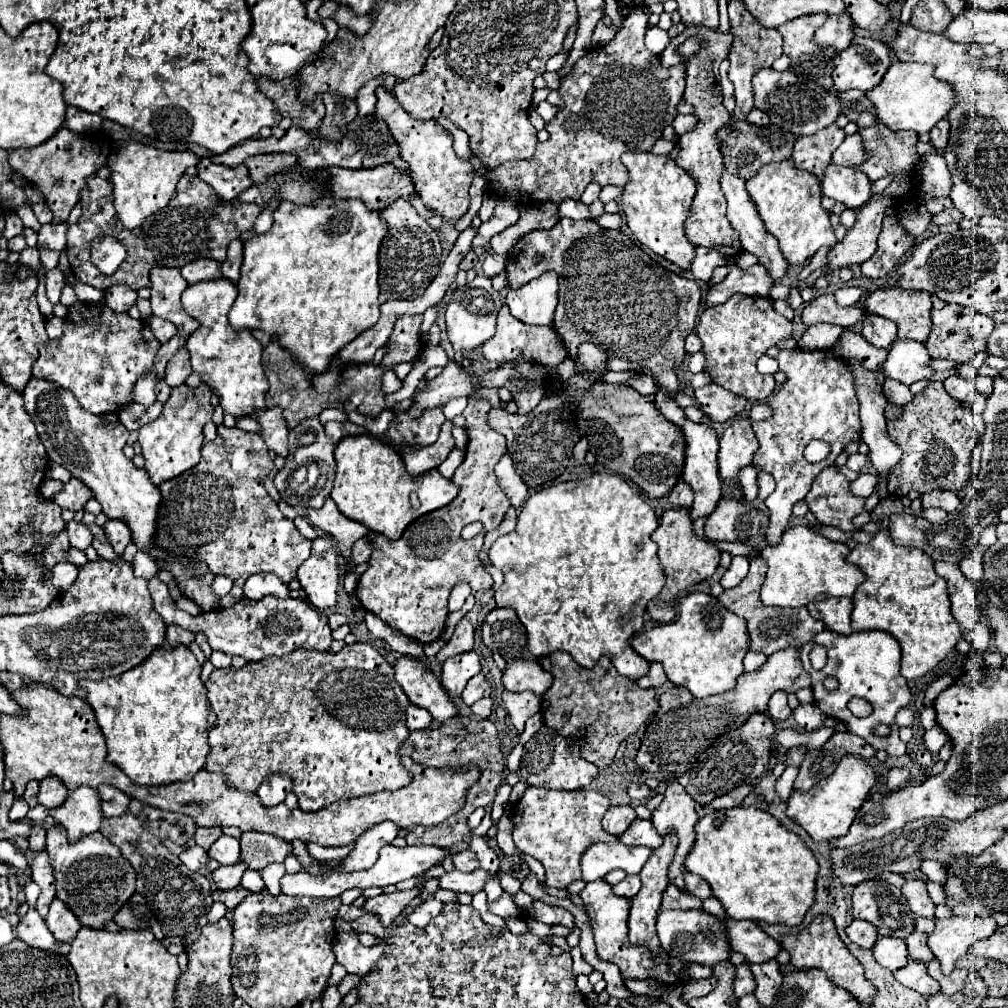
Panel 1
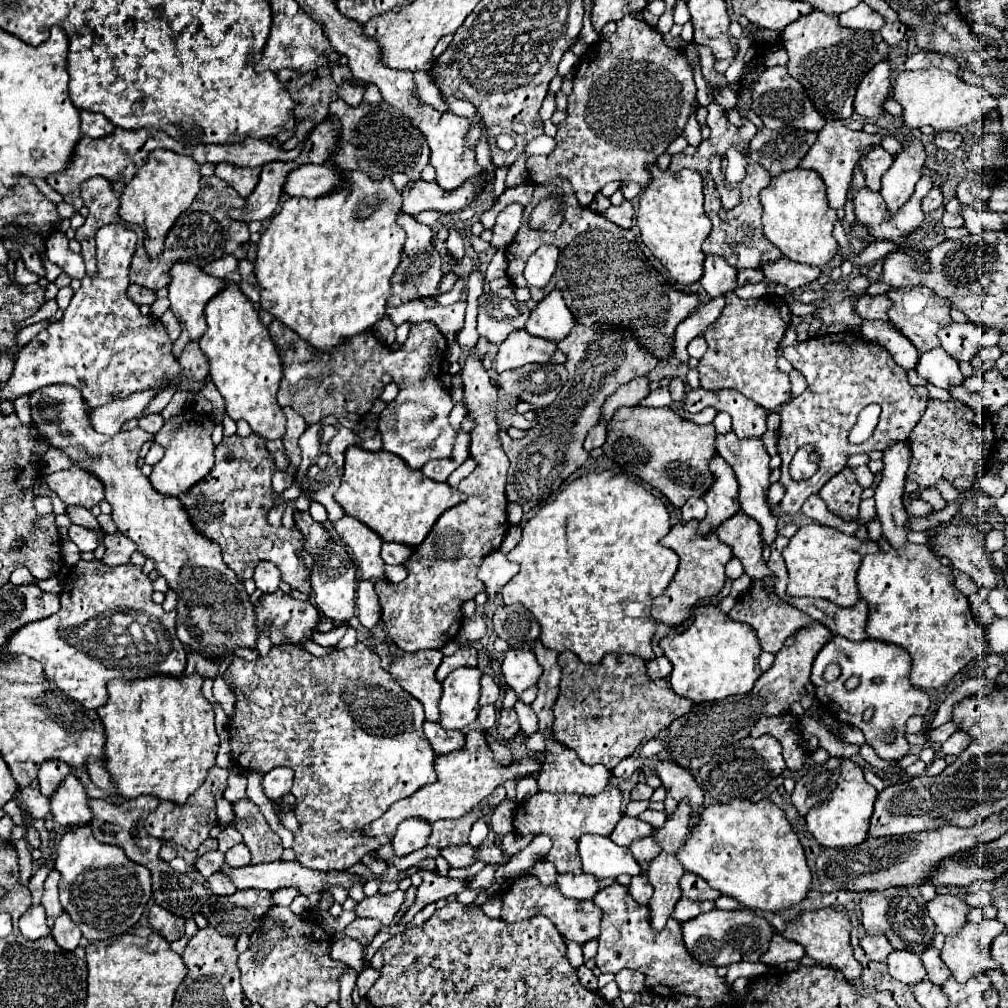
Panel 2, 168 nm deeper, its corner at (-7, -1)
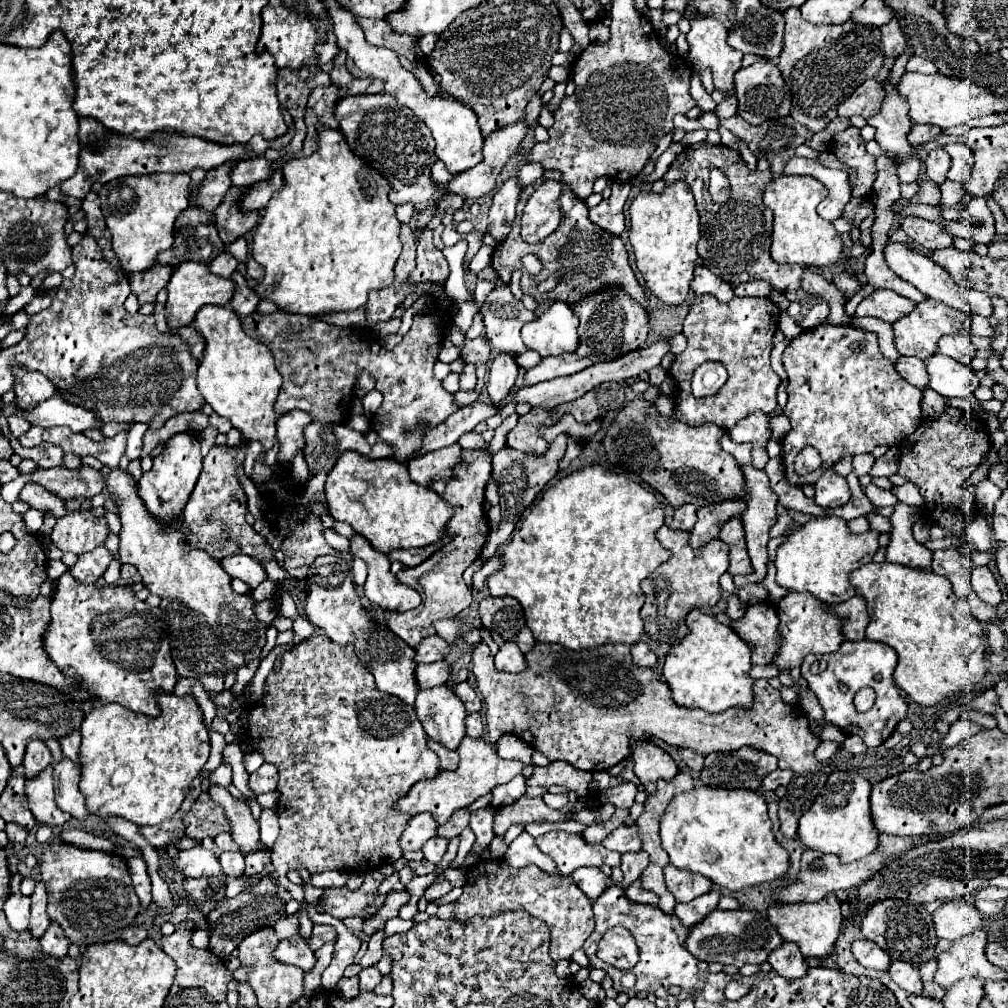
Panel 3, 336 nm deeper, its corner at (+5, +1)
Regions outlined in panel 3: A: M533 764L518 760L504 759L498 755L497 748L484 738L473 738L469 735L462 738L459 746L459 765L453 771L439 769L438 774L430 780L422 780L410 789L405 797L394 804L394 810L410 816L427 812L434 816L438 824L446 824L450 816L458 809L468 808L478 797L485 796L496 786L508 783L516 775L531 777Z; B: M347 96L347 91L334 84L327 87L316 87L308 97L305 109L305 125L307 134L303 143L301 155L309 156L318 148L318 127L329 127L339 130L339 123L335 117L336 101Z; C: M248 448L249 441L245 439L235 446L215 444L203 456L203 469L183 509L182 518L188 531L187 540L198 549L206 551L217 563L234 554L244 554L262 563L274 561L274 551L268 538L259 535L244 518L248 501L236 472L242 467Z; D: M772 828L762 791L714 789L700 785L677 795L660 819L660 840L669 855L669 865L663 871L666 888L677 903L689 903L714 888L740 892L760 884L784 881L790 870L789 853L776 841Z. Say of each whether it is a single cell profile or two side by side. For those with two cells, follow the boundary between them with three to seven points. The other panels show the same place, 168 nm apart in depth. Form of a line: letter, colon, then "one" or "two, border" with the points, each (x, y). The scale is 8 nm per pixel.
A: one
B: one
C: one
D: two, border (669, 864), (673, 864), (677, 868), (684, 868), (691, 872), (702, 874), (714, 887)

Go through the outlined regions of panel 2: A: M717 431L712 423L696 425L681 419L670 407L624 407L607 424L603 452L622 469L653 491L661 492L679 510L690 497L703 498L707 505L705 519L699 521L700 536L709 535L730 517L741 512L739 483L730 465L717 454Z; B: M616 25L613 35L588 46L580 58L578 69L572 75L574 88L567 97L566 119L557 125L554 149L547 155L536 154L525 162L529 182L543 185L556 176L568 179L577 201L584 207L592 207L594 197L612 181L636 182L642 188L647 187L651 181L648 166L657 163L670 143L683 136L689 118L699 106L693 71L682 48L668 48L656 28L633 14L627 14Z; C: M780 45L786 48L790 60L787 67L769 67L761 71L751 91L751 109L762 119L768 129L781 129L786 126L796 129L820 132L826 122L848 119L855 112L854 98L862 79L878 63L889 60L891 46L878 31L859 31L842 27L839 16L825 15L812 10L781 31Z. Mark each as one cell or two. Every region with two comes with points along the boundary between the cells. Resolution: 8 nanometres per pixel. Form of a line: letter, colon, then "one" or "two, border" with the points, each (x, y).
A: two, border (717, 454), (708, 464), (712, 475), (712, 484), (703, 497)
B: one
C: two, border (787, 67), (789, 74), (801, 84), (814, 109), (827, 121)

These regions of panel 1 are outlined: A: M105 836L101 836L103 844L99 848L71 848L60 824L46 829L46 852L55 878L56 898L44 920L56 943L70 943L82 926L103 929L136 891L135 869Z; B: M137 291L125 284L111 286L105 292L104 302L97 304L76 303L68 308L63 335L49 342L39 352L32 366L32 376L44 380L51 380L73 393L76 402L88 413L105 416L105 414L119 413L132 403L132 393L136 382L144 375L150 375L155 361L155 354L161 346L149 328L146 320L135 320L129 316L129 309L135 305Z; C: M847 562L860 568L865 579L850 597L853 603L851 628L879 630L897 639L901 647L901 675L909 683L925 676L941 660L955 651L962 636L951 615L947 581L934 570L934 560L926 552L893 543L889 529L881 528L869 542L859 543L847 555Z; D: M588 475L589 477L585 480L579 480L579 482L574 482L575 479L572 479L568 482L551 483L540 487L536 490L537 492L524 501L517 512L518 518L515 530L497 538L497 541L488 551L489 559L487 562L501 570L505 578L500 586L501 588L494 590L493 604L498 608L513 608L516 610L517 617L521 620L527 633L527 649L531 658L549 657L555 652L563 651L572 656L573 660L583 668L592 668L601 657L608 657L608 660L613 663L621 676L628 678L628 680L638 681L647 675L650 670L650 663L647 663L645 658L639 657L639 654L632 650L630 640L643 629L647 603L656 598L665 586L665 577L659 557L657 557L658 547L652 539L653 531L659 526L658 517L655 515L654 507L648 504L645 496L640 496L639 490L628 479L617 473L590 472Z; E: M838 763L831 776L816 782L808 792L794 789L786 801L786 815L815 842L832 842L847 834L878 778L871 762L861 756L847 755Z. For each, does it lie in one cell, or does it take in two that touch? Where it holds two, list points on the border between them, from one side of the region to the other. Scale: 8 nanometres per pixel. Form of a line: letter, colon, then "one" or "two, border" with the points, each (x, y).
A: two, border (56, 898), (58, 897), (72, 911), (82, 925)
B: two, border (104, 302), (116, 313), (127, 313)
C: one
D: one
E: one

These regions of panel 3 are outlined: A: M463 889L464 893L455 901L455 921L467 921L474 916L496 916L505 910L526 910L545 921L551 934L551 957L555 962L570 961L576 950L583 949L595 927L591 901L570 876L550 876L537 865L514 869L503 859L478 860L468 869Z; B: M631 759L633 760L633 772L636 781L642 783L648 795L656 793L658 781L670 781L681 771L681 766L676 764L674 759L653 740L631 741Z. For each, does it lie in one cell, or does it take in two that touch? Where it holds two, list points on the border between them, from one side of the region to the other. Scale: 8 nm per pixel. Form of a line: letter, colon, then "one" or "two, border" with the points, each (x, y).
A: one
B: one

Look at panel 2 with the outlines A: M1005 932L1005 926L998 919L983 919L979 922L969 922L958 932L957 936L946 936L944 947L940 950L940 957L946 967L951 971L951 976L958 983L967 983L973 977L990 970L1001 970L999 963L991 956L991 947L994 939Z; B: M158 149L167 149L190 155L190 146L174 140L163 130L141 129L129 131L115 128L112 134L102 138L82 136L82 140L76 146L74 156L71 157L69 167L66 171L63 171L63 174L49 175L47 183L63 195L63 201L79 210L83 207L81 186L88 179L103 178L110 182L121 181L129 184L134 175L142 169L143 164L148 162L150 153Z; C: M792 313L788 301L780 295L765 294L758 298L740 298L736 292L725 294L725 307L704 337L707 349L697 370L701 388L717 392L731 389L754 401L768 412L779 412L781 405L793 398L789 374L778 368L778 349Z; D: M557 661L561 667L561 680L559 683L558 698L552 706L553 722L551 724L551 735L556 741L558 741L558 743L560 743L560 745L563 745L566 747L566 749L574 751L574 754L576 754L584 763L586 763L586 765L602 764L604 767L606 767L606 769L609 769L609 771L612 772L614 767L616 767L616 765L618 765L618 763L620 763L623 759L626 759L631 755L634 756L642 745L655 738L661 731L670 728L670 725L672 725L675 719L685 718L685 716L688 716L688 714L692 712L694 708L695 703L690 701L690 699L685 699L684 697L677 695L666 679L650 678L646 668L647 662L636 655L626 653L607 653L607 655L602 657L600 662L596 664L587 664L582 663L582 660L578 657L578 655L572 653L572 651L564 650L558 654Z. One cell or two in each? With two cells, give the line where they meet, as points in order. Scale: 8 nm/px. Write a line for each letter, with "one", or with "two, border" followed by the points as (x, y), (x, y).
A: one
B: one
C: one
D: one

